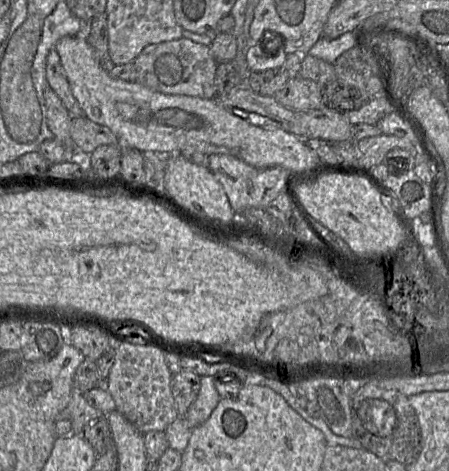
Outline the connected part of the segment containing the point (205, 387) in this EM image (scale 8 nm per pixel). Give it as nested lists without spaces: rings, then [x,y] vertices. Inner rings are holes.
[[[202,376],[200,390],[196,400],[191,404],[184,418],[187,425],[193,429],[204,423],[218,405],[220,395],[214,384],[214,377]]]

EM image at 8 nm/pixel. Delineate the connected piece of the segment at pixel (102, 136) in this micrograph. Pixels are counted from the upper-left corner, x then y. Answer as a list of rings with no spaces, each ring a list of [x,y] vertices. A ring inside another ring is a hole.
[[[86,117],[72,119],[70,135],[77,151],[84,157],[101,145],[119,145],[117,136],[108,127]]]

